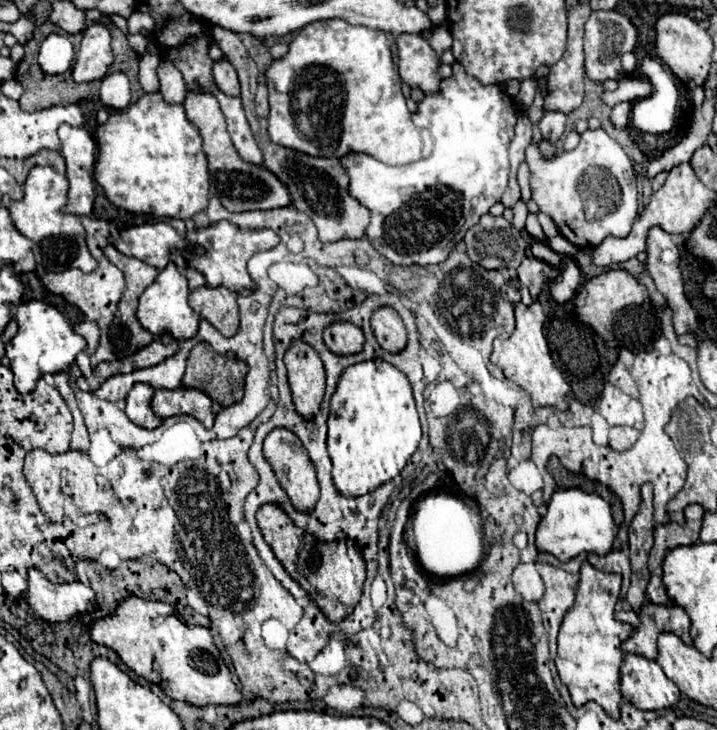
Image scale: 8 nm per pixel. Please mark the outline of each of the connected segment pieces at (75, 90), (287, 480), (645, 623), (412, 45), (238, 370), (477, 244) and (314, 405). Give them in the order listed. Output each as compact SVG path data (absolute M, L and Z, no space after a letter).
M45 22L43 26L39 26L33 34L33 38L25 44L25 58L19 62L17 66L17 72L15 72L15 80L23 86L23 96L19 98L19 104L25 112L35 112L35 110L43 110L43 108L51 108L51 106L59 106L59 104L77 104L79 100L97 100L97 94L99 94L99 82L83 82L83 84L75 84L71 80L71 74L65 72L65 74L45 74L39 64L37 64L37 54L39 54L39 46L41 46L41 40L45 40L51 32L53 32L53 24Z
M275 428L271 434L267 434L267 438L263 442L263 452L265 452L267 462L275 470L275 476L281 482L283 490L291 496L291 502L295 504L295 508L311 510L313 504L317 504L317 500L319 500L319 480L317 480L315 466L307 454L307 450L303 448L301 440L287 428Z
M645 604L639 612L639 626L631 634L631 642L635 644L633 652L653 660L657 636L661 632L673 632L685 644L693 644L689 636L689 628L691 628L691 620L681 606Z
M399 34L397 36L399 74L409 88L419 88L425 94L437 94L441 84L439 66L441 60L431 48L429 40L421 34Z
M197 344L189 354L187 370L185 370L181 386L183 388L197 388L197 390L205 392L211 400L215 400L221 408L227 408L227 406L237 404L243 398L245 376L247 376L247 364L245 362L241 362L237 358L221 356L209 344Z
M485 214L481 222L465 234L467 256L487 270L517 268L525 258L525 240L503 216Z
M293 340L285 352L285 366L287 366L289 386L291 386L291 394L293 394L297 412L303 418L315 416L315 412L319 412L319 404L321 404L323 392L325 392L325 370L323 370L323 362L321 362L319 354L307 342Z

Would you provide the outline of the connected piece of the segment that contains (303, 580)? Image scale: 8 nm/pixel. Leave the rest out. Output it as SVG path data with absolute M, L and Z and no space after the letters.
M263 504L257 512L257 522L277 560L287 568L289 576L309 592L319 608L323 608L331 622L341 622L353 612L355 604L359 604L361 588L365 582L365 560L361 546L355 540L345 538L335 542L321 542L307 530L297 528L279 504Z

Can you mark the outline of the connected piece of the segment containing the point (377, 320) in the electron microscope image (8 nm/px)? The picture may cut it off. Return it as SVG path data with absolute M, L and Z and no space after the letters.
M381 306L373 312L371 328L383 350L399 352L405 348L405 344L407 344L405 324L403 324L401 316L397 314L397 310L393 310L391 306Z

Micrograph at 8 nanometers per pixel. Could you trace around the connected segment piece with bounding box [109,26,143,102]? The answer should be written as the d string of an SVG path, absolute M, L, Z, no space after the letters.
M111 26L111 36L113 36L113 58L115 60L109 68L109 74L113 74L113 72L127 74L127 78L131 82L131 96L135 102L139 96L143 96L143 88L137 80L137 54L129 46L127 36L117 26Z

